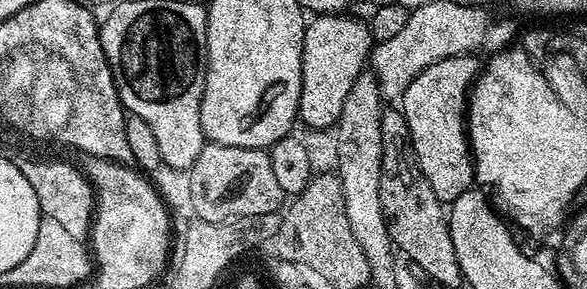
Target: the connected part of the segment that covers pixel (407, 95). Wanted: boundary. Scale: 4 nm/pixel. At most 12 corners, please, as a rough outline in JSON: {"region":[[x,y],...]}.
{"region":[[474,54],[444,58],[404,90],[418,169],[453,202],[475,187],[468,97]]}

